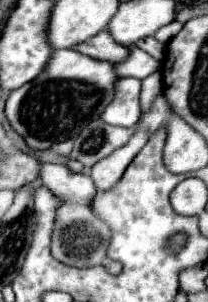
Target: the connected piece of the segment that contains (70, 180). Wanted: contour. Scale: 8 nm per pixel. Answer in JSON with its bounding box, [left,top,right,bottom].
[39,164,111,266]

